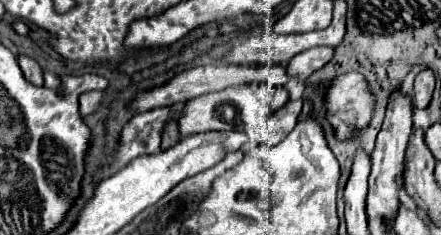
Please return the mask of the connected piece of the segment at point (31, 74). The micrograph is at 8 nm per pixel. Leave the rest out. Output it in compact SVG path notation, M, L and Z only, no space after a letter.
M18 56L18 64L22 68L22 74L28 82L32 82L34 86L44 86L44 78L42 78L42 68L36 60L28 58L28 56Z

